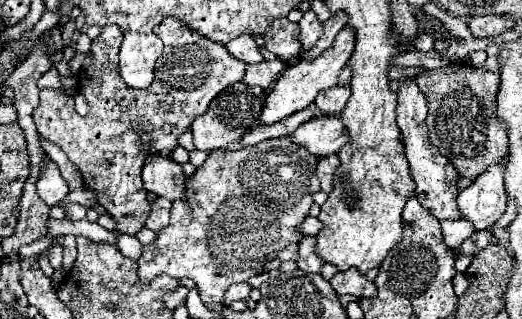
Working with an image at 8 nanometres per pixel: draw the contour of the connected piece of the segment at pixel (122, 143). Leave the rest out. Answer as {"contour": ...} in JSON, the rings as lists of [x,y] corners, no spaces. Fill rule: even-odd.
{"contour":[[[166,17],[160,25],[154,27],[154,33],[164,41],[164,55],[160,55],[156,63],[154,83],[148,89],[132,89],[124,83],[118,69],[118,49],[123,40],[123,33],[120,27],[110,25],[104,27],[100,37],[92,41],[92,67],[82,69],[78,79],[78,91],[86,97],[90,113],[86,117],[76,115],[73,97],[67,97],[55,89],[40,89],[40,103],[32,113],[38,133],[46,141],[58,145],[68,155],[68,159],[80,169],[84,183],[96,191],[98,203],[116,221],[116,229],[122,229],[122,233],[128,235],[136,235],[144,227],[150,213],[147,191],[143,188],[141,178],[144,149],[160,149],[160,153],[170,153],[178,145],[178,135],[190,129],[190,123],[194,121],[192,117],[202,115],[208,109],[208,103],[222,89],[236,81],[242,81],[248,67],[244,61],[232,57],[232,53],[228,53],[228,49],[222,43],[210,41],[208,37],[190,29],[176,17]]]}

